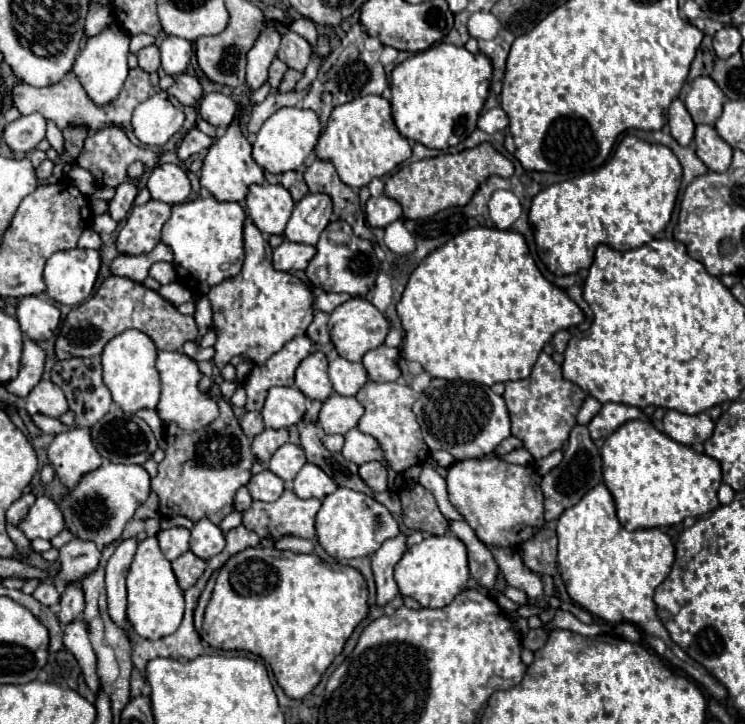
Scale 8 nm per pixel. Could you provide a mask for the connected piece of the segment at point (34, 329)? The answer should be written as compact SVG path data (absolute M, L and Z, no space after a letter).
M25 296L17 304L17 320L25 336L29 336L33 342L41 342L55 334L61 312L45 296Z

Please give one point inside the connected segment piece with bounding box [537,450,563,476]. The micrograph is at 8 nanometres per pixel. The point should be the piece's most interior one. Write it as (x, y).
(545, 465)

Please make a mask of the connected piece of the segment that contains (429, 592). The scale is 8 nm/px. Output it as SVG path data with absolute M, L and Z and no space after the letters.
M425 536L423 542L411 546L395 566L395 580L403 596L415 598L425 608L443 608L465 590L469 580L465 544L453 536Z

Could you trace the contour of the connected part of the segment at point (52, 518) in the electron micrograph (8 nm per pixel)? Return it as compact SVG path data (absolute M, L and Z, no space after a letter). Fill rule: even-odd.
M39 496L17 528L29 540L35 540L35 538L51 540L63 530L63 516L59 516L59 508L49 496Z

